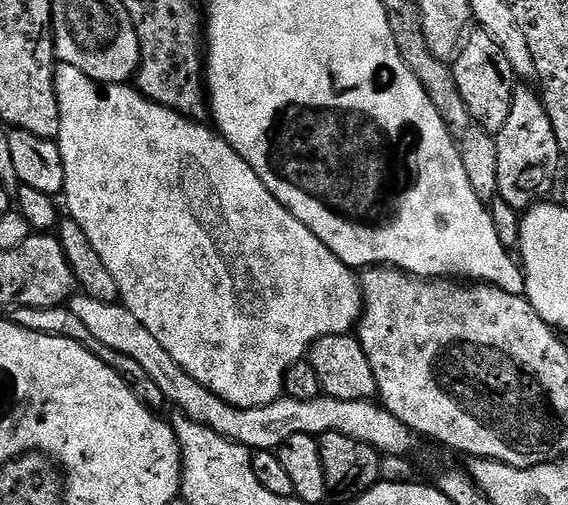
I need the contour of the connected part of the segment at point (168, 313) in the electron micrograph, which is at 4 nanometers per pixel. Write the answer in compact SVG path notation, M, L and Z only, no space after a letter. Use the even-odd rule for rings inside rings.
M58 65L53 79L57 89L59 100L59 116L61 127L56 144L61 149L63 156L63 172L65 173L65 189L63 199L68 217L83 228L87 240L99 252L99 260L103 260L107 272L119 284L120 305L128 308L131 316L137 317L139 324L171 352L171 360L187 372L187 376L195 376L203 388L215 392L227 404L235 408L259 408L263 404L271 404L275 399L286 393L285 377L292 365L304 359L310 348L323 336L335 336L336 334L350 333L361 321L363 303L361 301L361 284L358 275L350 267L343 265L307 228L296 218L255 176L255 168L231 148L231 144L217 133L216 129L210 128L205 122L195 122L191 118L184 118L179 112L171 108L163 108L155 104L150 98L141 95L141 91L129 84L101 84L93 82L79 68Z

